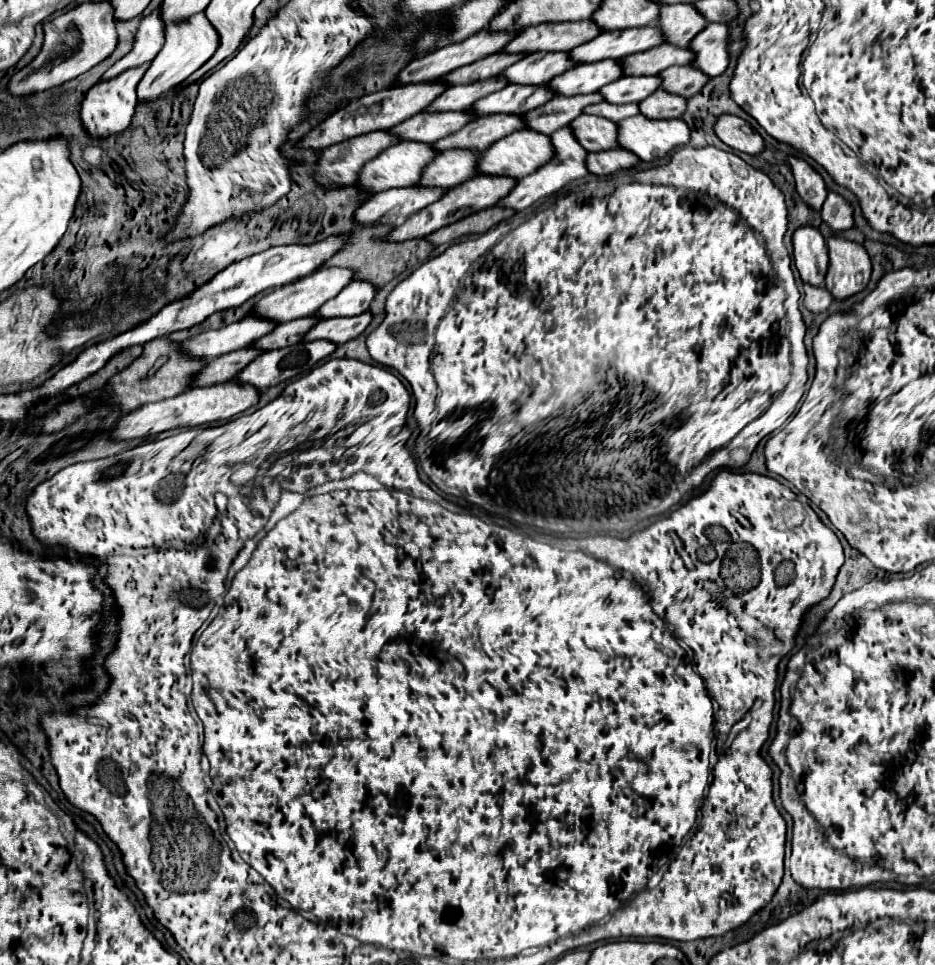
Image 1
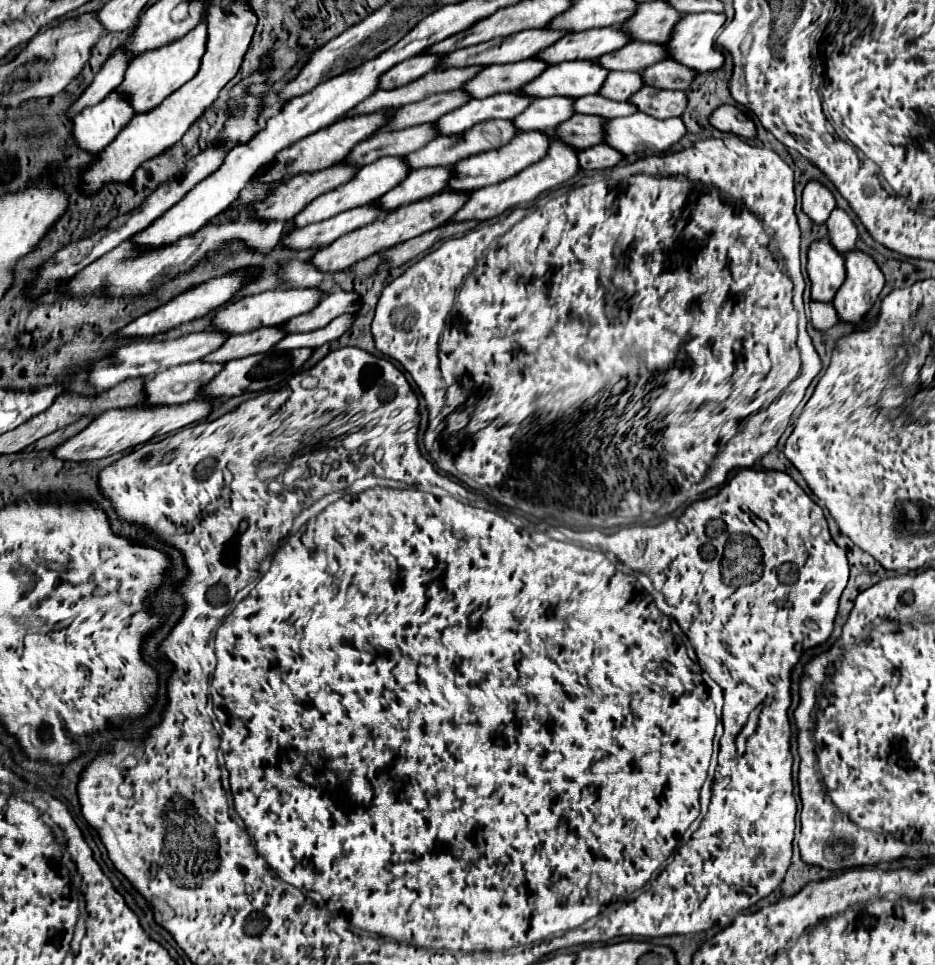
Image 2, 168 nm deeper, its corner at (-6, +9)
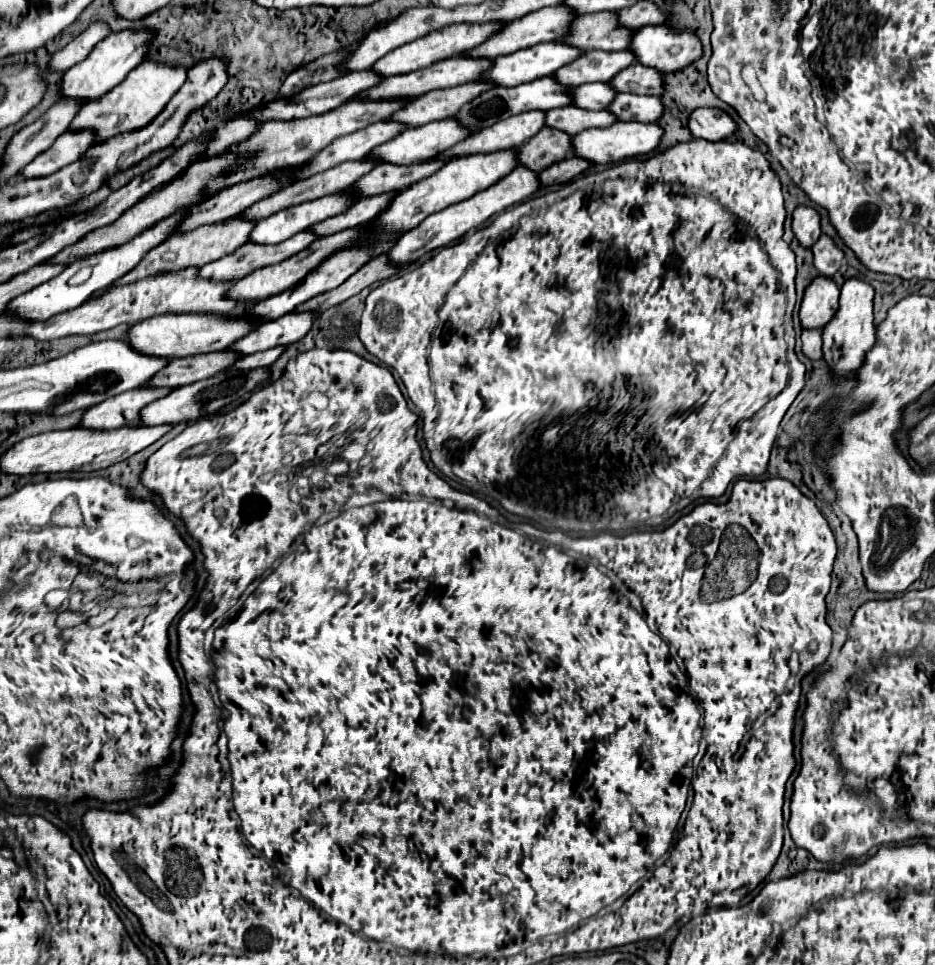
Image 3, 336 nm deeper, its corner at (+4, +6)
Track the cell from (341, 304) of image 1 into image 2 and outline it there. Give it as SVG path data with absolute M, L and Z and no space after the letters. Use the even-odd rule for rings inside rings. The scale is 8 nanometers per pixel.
M337 289L331 295L325 295L325 299L321 299L313 311L305 315L297 315L289 319L289 323L283 323L283 331L285 333L305 333L305 331L321 329L327 323L331 323L335 317L343 313L353 313L353 307L357 307L357 295Z

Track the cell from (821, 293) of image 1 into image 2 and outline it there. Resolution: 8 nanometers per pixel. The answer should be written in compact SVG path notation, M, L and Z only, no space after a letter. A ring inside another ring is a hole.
M811 303L811 325L817 331L829 331L837 323L837 313L831 303Z

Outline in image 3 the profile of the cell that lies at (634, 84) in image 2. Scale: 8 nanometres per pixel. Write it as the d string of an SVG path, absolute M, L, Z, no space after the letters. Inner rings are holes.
M589 82L575 90L575 106L585 110L603 110L615 100L617 92L609 82Z

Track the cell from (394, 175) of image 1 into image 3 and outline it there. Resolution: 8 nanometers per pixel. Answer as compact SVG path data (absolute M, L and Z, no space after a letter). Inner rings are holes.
M329 194L319 200L303 202L299 206L289 206L279 214L271 214L255 226L251 232L251 240L259 244L279 244L297 232L307 230L309 226L331 218L333 214L341 214L351 208L359 200L359 194Z

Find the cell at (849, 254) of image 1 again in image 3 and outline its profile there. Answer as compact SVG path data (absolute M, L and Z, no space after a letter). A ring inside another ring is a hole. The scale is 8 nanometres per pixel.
M849 278L841 286L839 310L835 312L835 318L831 318L831 322L823 328L823 356L835 374L849 376L861 366L863 354L871 350L873 344L875 344L873 286L859 278Z

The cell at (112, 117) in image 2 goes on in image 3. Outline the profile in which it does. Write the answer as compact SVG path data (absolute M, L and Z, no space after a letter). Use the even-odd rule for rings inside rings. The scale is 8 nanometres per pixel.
M75 130L75 132L63 132L51 148L35 156L33 162L29 162L23 168L25 178L41 178L57 172L59 168L77 162L91 146L95 144L95 134L91 130Z

